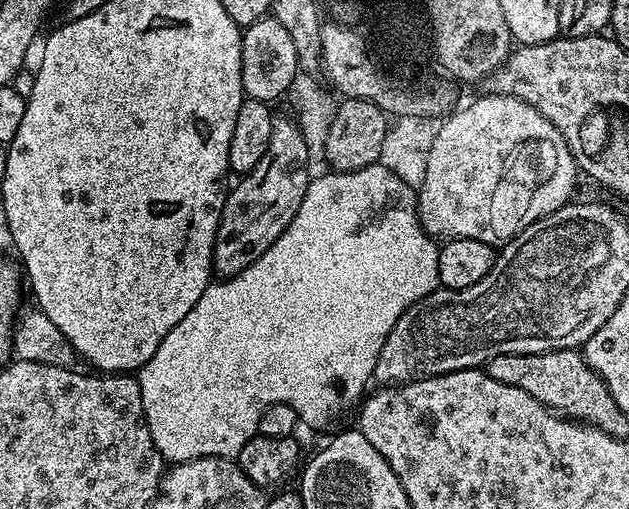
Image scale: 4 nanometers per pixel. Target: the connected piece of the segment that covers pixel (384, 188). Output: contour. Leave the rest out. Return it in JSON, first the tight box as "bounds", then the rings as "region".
{"bounds":[136,164,439,464],"region":[[[375,164],[354,171],[327,172],[320,178],[311,177],[308,192],[304,192],[304,200],[296,216],[292,216],[292,224],[282,230],[282,234],[263,254],[257,255],[247,266],[243,266],[240,273],[211,281],[204,296],[200,296],[202,302],[196,300],[196,308],[192,308],[192,312],[188,312],[188,316],[184,316],[184,320],[180,320],[180,324],[176,324],[176,328],[172,328],[172,332],[164,336],[160,348],[156,348],[156,353],[152,355],[152,360],[148,360],[137,370],[136,377],[140,384],[140,396],[152,444],[156,444],[163,459],[170,464],[197,458],[233,459],[240,448],[244,448],[244,444],[248,444],[248,440],[252,440],[258,433],[261,414],[270,405],[281,402],[295,409],[303,427],[328,425],[341,410],[348,409],[354,401],[357,403],[363,397],[366,385],[371,385],[380,348],[384,348],[384,340],[388,332],[392,332],[396,320],[400,320],[400,316],[415,302],[421,302],[433,290],[439,289],[439,249],[439,243],[422,229],[418,220],[416,190],[388,168]]]}

